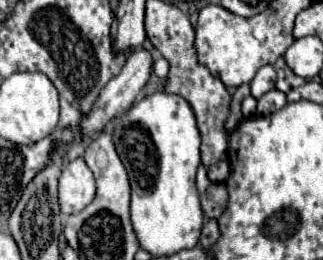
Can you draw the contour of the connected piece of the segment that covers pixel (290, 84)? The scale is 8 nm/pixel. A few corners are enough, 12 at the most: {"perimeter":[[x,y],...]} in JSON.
{"perimeter":[[283,56],[274,63],[278,73],[276,89],[288,93],[304,83]]}

